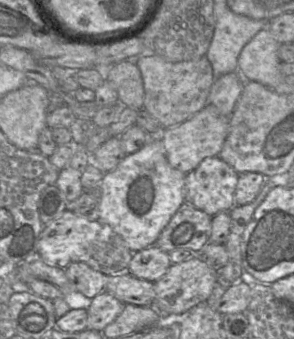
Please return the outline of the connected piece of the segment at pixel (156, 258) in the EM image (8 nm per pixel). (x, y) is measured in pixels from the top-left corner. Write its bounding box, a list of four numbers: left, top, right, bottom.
[128,245,171,283]

